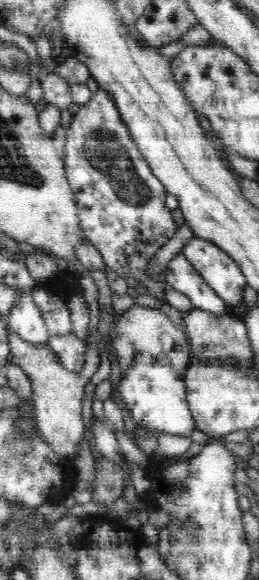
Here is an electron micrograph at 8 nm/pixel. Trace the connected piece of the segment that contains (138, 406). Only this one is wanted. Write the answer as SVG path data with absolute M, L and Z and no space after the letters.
M135 354L133 364L121 377L118 392L127 405L137 427L131 439L139 439L144 427L150 427L155 433L190 436L196 430L195 420L186 402L186 383L184 378L177 377L168 363L149 360L145 354Z

